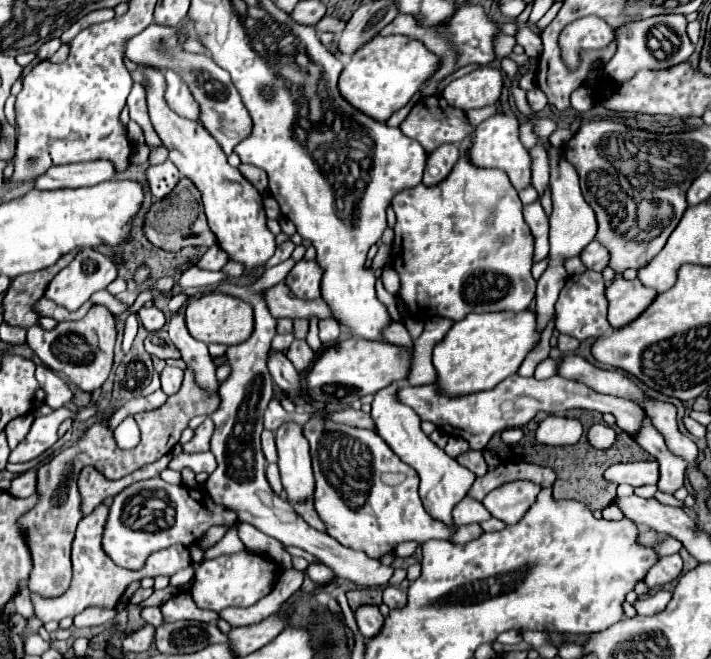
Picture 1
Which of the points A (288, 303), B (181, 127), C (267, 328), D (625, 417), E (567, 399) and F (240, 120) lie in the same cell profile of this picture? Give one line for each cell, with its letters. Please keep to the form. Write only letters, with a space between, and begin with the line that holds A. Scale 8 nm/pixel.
A
B
C
D E
F

